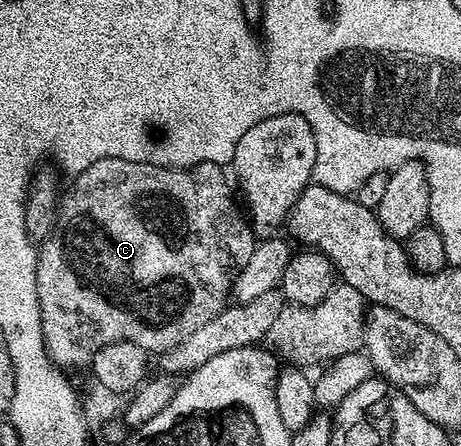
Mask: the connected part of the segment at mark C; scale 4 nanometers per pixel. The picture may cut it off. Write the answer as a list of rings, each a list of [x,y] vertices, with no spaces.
[[[103,159],[94,161],[85,171],[75,176],[73,183],[76,184],[73,185],[68,200],[66,200],[66,195],[59,208],[56,226],[53,227],[51,235],[39,246],[36,257],[36,284],[38,285],[38,305],[42,317],[44,344],[46,353],[57,367],[61,369],[91,368],[96,354],[106,345],[115,343],[138,345],[143,351],[149,353],[163,353],[172,350],[226,307],[233,294],[232,285],[235,277],[254,252],[258,239],[252,234],[249,220],[245,218],[242,211],[242,216],[240,216],[240,211],[236,208],[235,201],[232,200],[233,184],[230,179],[230,184],[228,184],[224,171],[225,168],[218,163],[195,163],[193,167],[179,168],[135,163],[125,159]]]

